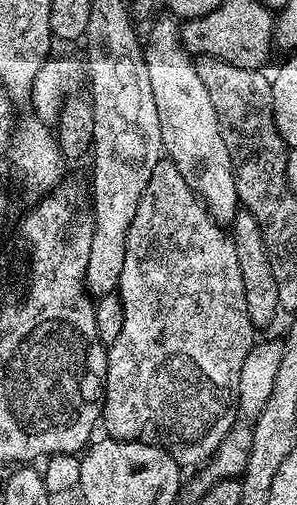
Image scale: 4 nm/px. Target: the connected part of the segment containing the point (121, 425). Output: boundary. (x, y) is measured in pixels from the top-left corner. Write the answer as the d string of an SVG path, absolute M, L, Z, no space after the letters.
M169 160L156 164L152 172L152 180L148 180L148 188L144 188L144 196L140 196L140 208L136 208L136 217L132 220L132 228L128 228L128 244L124 252L124 272L120 272L118 299L124 308L124 326L120 328L120 336L108 347L106 359L108 372L106 373L106 392L101 401L101 425L106 425L105 433L111 438L119 440L138 440L151 426L159 434L161 445L173 456L178 465L183 468L189 466L201 467L210 461L210 457L220 448L224 436L236 425L238 412L238 389L240 388L240 368L244 368L244 360L250 349L256 344L256 327L248 316L248 304L244 301L244 280L240 280L240 264L236 264L236 248L234 241L228 237L227 231L215 222L205 206L202 205L197 194L184 184L184 176Z

